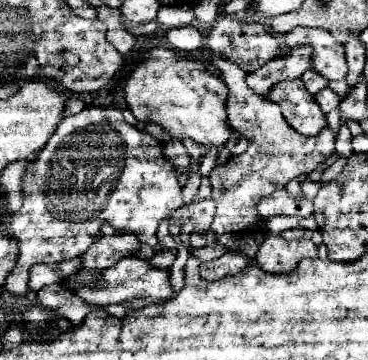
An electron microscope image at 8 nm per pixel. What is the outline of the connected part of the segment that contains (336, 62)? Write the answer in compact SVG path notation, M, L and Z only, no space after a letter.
M295 28L287 34L285 46L295 48L299 44L313 46L313 68L327 80L345 78L348 65L345 49L335 42L335 38L323 28Z

